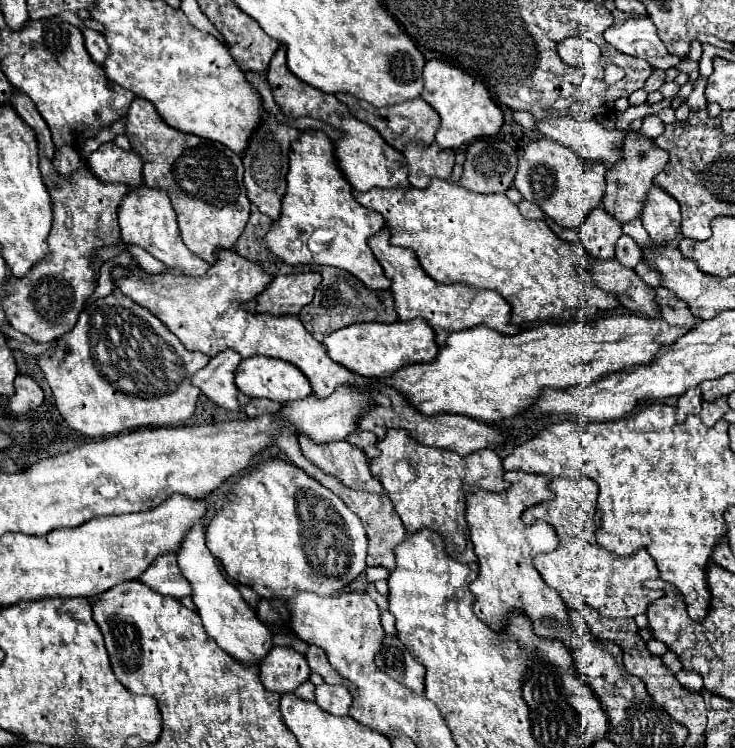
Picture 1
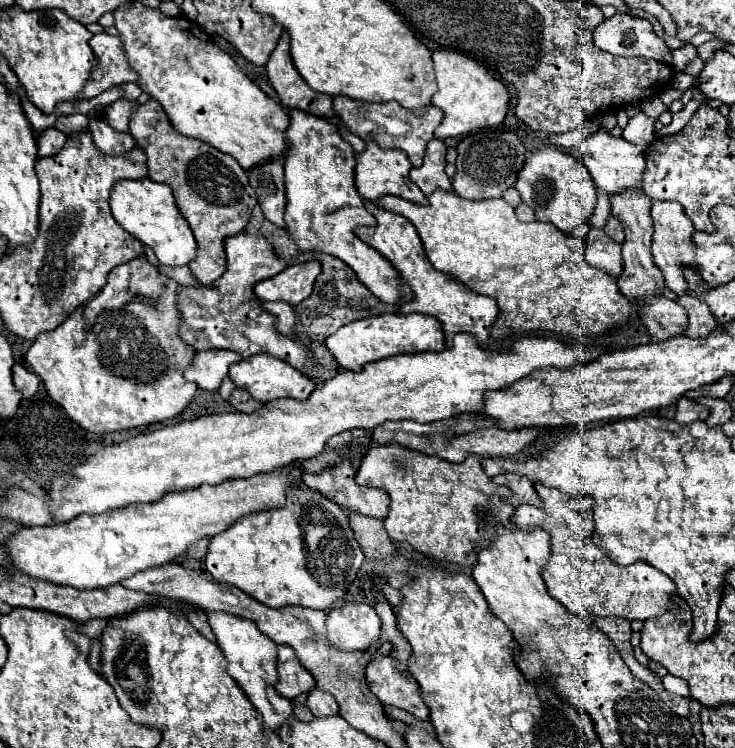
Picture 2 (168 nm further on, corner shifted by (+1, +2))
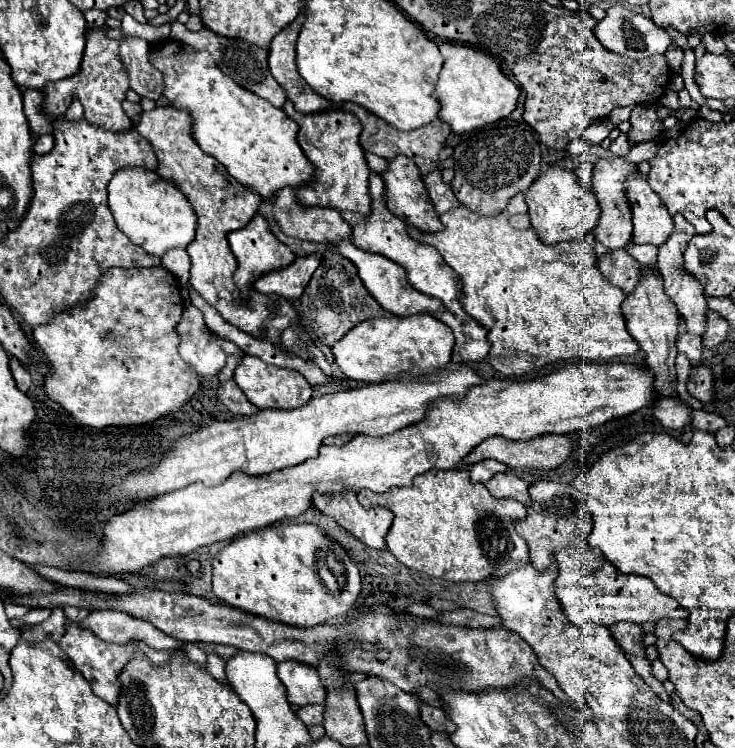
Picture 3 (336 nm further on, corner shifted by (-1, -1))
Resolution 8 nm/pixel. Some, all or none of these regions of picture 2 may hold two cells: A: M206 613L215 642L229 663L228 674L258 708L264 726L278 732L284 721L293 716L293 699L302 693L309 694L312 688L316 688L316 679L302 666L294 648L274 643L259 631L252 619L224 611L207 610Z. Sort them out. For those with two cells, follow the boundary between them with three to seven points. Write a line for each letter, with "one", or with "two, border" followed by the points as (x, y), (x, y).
A: two, border (277, 645), (276, 679), (273, 688), (282, 696), (292, 700)

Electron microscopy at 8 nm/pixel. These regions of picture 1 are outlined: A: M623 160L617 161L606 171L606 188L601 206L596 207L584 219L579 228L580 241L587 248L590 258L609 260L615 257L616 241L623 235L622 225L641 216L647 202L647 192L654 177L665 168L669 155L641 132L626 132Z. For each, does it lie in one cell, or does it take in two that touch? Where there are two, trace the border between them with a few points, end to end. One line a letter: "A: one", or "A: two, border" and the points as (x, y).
A: two, border (601, 206), (611, 216), (621, 225)

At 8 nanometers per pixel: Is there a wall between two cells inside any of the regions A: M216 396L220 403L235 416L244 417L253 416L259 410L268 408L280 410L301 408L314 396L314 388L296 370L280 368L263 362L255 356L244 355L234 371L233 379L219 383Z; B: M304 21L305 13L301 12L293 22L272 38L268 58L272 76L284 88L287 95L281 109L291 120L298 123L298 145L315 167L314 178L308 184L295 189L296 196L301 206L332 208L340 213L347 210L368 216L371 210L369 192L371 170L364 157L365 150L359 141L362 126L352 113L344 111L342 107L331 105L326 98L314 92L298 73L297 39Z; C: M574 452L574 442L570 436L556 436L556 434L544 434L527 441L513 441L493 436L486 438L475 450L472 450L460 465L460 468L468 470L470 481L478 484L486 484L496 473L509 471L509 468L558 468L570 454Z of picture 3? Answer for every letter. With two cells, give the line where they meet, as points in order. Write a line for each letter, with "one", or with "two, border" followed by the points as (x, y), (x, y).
A: two, border (234, 379), (241, 392), (259, 409)
B: two, border (286, 99), (298, 111), (303, 113), (312, 113), (331, 106)
C: two, border (463, 467), (490, 458), (501, 461), (508, 468)

